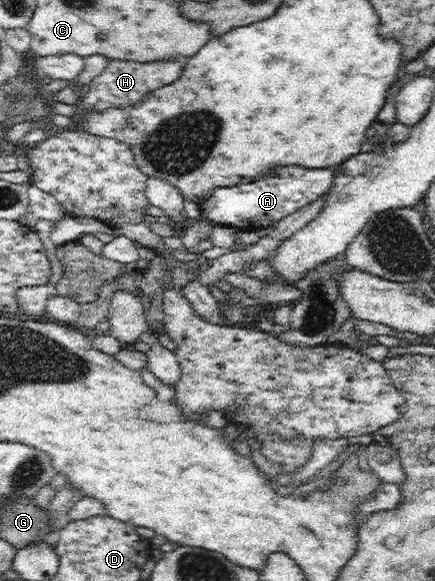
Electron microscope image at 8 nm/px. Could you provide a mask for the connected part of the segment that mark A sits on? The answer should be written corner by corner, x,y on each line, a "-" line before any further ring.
302,165
276,167
272,175
260,177
246,184
216,188
216,191
200,201
203,217
215,224
231,226
237,230
253,231
260,227
274,226
286,216
292,215
304,206
316,201
327,193
333,184
335,173
332,169
306,169

